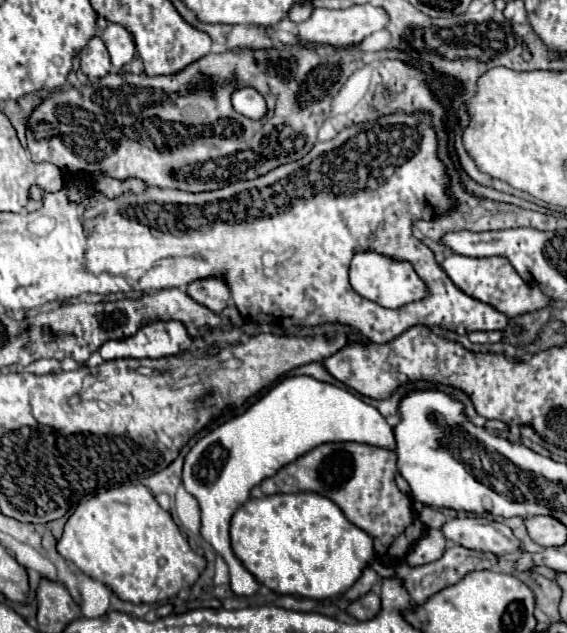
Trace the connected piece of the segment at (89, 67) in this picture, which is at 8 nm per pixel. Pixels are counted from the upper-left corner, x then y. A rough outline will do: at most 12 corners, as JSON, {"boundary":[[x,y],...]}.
{"boundary":[[102,38],[82,48],[80,68],[90,80],[112,72]]}

